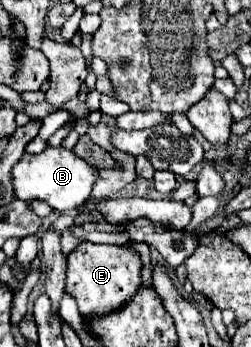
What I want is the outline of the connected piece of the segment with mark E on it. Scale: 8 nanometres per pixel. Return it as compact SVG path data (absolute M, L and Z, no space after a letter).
M79 243L67 255L67 293L77 301L79 313L93 321L119 311L141 289L143 263L139 255L127 245L97 245Z

